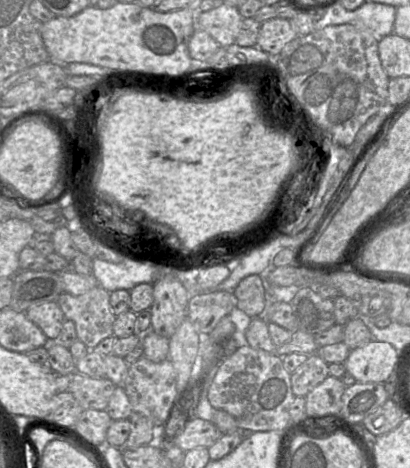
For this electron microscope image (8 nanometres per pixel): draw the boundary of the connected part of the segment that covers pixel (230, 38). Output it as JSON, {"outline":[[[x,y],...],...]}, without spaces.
{"outline":[[[222,3],[209,11],[198,11],[196,23],[211,35],[220,47],[228,47],[236,41],[242,18],[238,7]]]}

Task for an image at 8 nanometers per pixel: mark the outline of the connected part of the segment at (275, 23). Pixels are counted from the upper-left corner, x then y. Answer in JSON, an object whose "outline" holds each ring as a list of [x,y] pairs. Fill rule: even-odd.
{"outline":[[[275,17],[261,24],[256,46],[271,56],[277,56],[297,36],[290,20]]]}

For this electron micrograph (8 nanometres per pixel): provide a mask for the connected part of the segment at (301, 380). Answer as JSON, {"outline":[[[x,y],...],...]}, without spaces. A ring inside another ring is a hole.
{"outline":[[[317,354],[308,355],[307,360],[291,373],[294,396],[305,397],[328,376],[328,364]]]}

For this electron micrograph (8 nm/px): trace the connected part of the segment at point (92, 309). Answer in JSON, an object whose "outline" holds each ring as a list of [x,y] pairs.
{"outline":[[[99,285],[78,296],[63,292],[57,298],[65,319],[75,323],[77,338],[88,349],[94,349],[100,341],[113,335],[116,315],[109,299],[110,292]]]}

